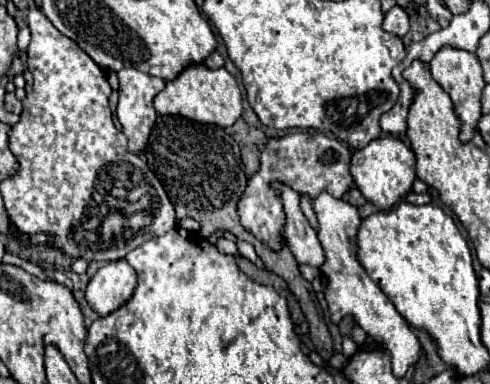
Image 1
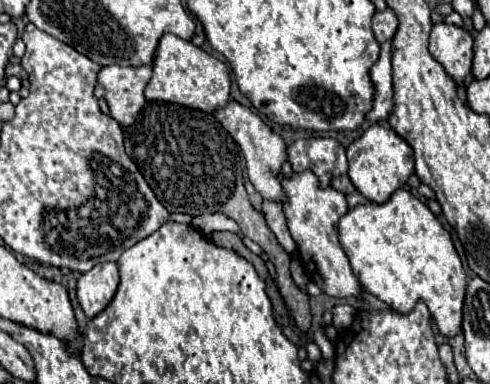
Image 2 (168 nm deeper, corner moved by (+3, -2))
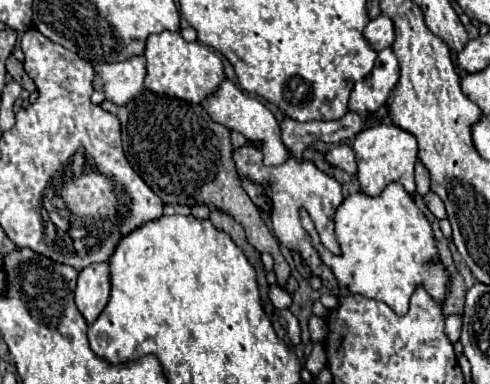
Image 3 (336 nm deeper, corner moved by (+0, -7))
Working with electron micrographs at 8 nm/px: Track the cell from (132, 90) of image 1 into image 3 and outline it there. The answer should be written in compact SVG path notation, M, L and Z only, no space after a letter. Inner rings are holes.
M145 56L125 60L119 64L95 64L93 88L105 92L107 100L117 106L129 104L143 92L143 80L147 76Z

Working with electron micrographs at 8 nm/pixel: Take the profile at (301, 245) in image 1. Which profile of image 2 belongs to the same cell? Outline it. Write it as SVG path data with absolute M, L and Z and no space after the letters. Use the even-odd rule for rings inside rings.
M230 99L224 107L218 107L214 111L216 119L220 119L220 125L236 139L236 143L240 145L244 157L246 157L246 165L248 165L248 177L252 181L252 185L260 191L260 195L264 199L272 199L272 201L284 201L284 189L280 185L278 173L282 163L286 161L286 143L284 139L274 133L258 113L254 113L250 107L240 105L238 101Z

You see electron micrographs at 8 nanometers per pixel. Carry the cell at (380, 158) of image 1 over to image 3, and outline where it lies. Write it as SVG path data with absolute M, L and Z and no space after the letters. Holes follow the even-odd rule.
M377 124L357 134L353 150L357 160L357 180L361 184L361 192L365 192L367 196L379 196L387 184L399 182L405 186L409 194L415 194L415 182L413 182L413 168L417 162L415 136L393 124Z

